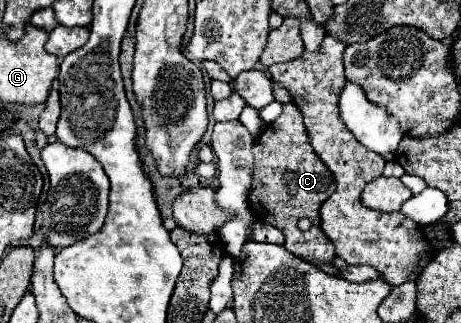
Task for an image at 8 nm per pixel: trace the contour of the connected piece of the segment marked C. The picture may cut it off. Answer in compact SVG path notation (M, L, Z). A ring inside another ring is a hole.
M284 103L282 115L264 127L254 143L254 183L250 193L250 209L256 219L268 221L278 227L286 241L286 251L300 259L316 263L332 263L336 257L334 245L324 237L320 229L320 205L334 193L334 177L314 153L308 143L308 135L302 123L302 113L294 103ZM308 217L312 227L308 231L298 229L298 221Z

